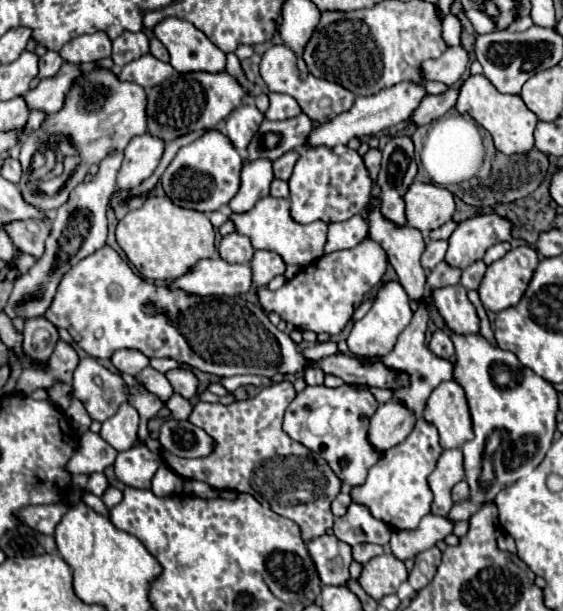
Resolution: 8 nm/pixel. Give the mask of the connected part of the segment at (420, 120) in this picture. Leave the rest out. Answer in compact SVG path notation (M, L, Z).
M454 84L454 86L450 86L448 92L444 92L444 94L426 96L424 102L420 102L416 114L412 114L410 120L412 120L416 126L430 124L430 120L436 120L436 118L444 116L448 110L452 110L452 108L456 106L458 94L460 94L460 84Z

